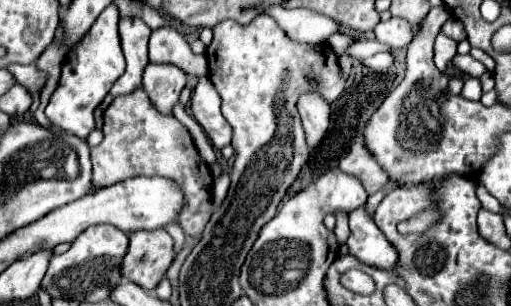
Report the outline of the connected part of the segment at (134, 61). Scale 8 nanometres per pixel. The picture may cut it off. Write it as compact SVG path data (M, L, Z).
M121 17L119 35L121 35L121 45L123 45L127 67L125 67L125 73L113 83L109 91L113 97L131 93L133 89L141 85L141 73L145 65L149 63L147 43L149 43L151 29L139 17Z

